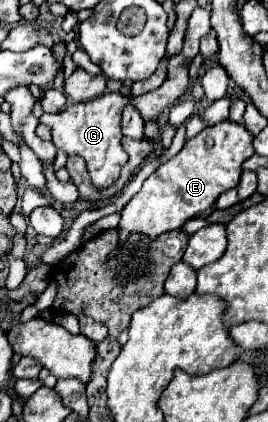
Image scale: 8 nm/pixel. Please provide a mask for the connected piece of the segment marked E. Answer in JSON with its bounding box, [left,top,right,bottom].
[118,120,252,242]

